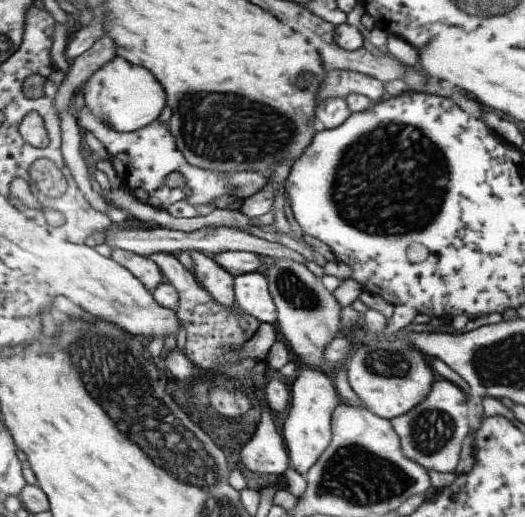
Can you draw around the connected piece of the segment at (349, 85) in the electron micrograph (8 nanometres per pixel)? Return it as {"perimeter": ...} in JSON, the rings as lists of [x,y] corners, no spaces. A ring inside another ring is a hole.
{"perimeter":[[[333,70],[325,80],[325,86],[319,90],[319,98],[343,97],[352,94],[368,96],[375,103],[385,100],[385,82],[362,72],[354,70]]]}

